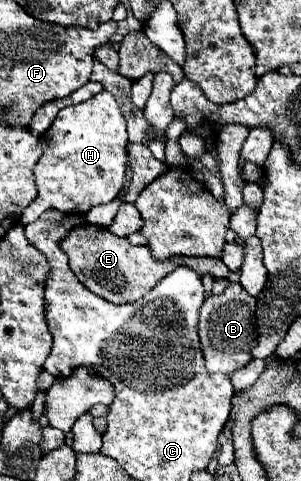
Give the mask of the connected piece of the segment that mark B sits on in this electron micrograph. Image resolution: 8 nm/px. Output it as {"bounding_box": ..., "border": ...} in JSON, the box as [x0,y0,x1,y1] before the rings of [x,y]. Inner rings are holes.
{"bounding_box":[199,282,259,376],"border":[[[231,282],[219,296],[213,294],[207,296],[199,314],[199,332],[201,332],[201,350],[209,372],[223,372],[231,376],[233,372],[245,368],[253,360],[249,350],[253,350],[259,342],[255,308],[257,298],[251,296],[239,282]]]}

